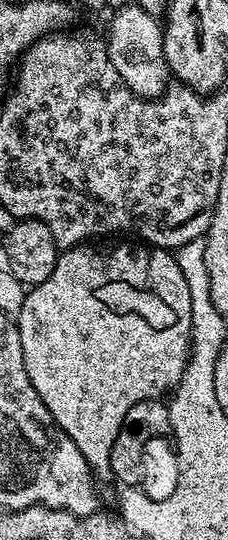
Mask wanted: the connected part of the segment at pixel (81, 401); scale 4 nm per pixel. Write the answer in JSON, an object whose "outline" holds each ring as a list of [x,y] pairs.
{"outline":[[[81,244],[65,249],[56,259],[54,272],[46,276],[42,284],[31,287],[24,295],[24,303],[18,315],[20,339],[22,340],[22,356],[26,364],[26,372],[30,376],[30,384],[34,384],[34,392],[42,396],[42,404],[52,414],[56,425],[78,444],[78,452],[86,456],[92,469],[93,478],[110,476],[108,461],[110,448],[114,448],[114,436],[118,436],[118,428],[122,428],[122,420],[126,420],[126,412],[147,398],[163,399],[165,395],[176,389],[182,380],[182,372],[188,363],[192,345],[192,317],[190,316],[190,284],[186,284],[186,276],[182,276],[182,268],[178,268],[175,253],[159,248],[149,248],[144,244],[136,246],[96,246],[100,244]]]}

